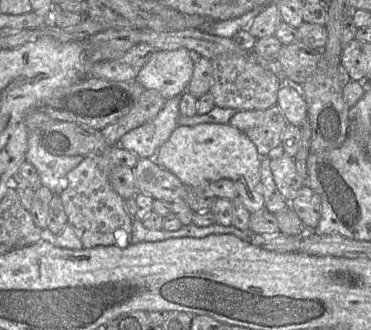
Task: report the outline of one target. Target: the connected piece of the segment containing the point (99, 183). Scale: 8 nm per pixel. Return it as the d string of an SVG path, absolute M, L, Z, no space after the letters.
M119 146L109 147L98 155L86 156L67 174L68 186L60 194L68 224L72 225L84 248L130 243L133 219L124 209L124 199L111 187L109 173L115 167L133 169L139 157Z

